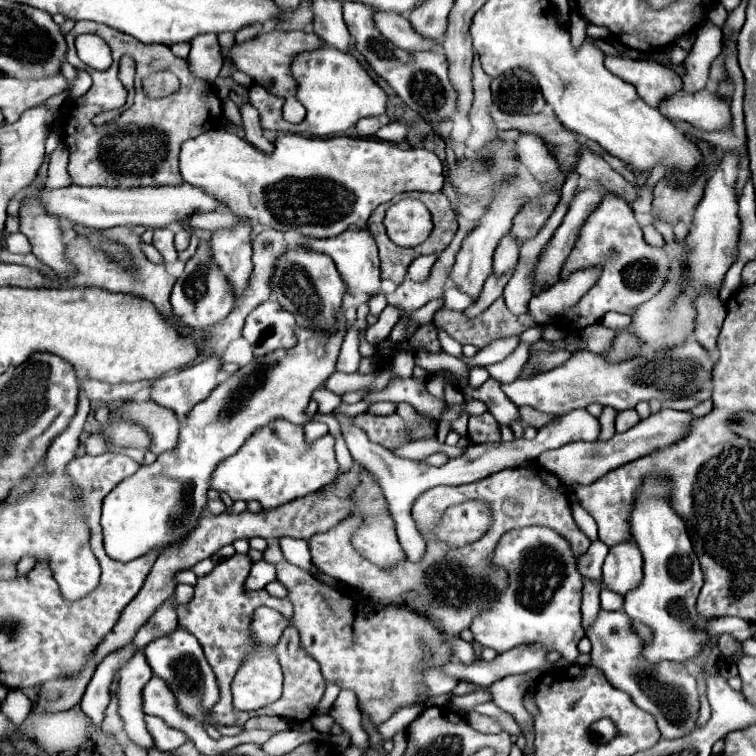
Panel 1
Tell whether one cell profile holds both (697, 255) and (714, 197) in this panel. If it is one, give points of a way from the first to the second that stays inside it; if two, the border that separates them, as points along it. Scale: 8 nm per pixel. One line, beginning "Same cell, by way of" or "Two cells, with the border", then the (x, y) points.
Same cell, by way of (707, 226)

